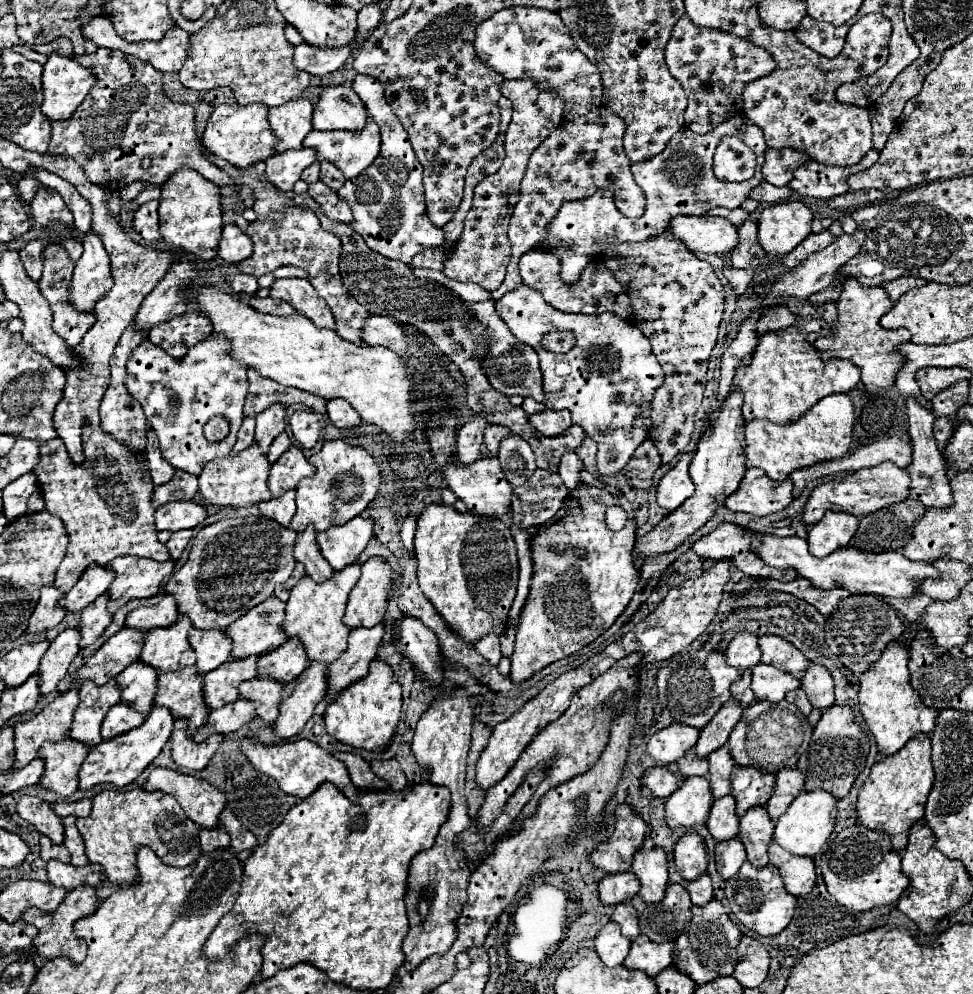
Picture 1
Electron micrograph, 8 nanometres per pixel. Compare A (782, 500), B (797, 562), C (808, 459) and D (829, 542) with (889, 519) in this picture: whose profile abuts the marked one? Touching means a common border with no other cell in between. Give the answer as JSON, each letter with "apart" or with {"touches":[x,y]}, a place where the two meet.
{"A":"apart","B":{"touches":[872,552]},"C":"apart","D":{"touches":[855,531]}}

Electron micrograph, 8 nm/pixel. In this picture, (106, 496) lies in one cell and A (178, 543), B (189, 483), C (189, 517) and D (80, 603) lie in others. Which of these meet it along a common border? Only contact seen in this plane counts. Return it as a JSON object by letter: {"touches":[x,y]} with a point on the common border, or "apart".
{"A":{"touches":[168,550]},"B":{"touches":[151,498]},"C":{"touches":[154,521]},"D":{"touches":[83,572]}}

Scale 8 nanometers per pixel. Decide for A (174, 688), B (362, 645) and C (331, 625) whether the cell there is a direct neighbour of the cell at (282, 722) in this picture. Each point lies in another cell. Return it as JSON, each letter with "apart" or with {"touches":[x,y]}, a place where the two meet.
{"A":"apart","B":{"touches":[327,684]},"C":{"touches":[319,665]}}

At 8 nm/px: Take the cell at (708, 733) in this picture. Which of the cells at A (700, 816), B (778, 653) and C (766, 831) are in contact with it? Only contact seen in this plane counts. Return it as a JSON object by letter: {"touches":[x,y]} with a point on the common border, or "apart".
{"A":"apart","B":"apart","C":"apart"}

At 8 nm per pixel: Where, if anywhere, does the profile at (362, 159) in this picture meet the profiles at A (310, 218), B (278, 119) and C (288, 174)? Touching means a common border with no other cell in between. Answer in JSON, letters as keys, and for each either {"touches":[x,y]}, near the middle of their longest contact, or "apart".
{"A":"apart","B":{"touches":[304,137]},"C":{"touches":[312,150]}}

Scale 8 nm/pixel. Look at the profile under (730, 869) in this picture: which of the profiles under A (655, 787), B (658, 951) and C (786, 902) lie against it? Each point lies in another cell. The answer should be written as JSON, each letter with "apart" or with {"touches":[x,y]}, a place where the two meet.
{"A":"apart","B":"apart","C":{"touches":[737,871]}}

